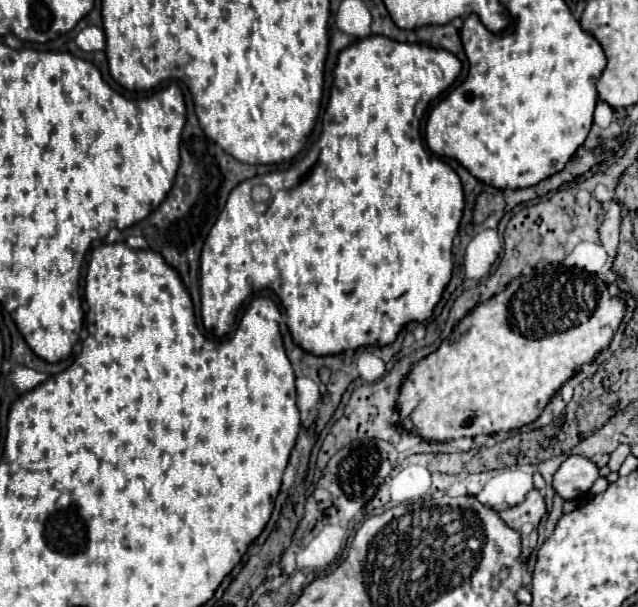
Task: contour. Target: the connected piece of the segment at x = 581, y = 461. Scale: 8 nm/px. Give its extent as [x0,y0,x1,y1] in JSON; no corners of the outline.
[553,456,599,500]

